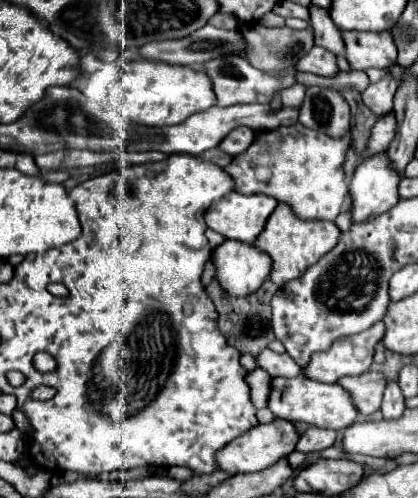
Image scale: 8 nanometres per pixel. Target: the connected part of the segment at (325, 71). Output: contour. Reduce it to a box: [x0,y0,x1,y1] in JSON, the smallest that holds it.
[295,47,339,77]

